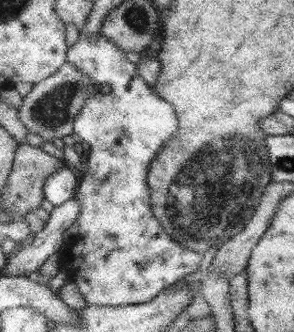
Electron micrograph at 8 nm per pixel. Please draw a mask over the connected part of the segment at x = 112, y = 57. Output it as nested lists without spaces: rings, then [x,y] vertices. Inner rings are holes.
[[[102,33],[95,37],[79,37],[79,39],[70,46],[67,60],[80,68],[85,74],[88,74],[96,84],[101,84],[104,88],[103,92],[96,92],[91,96],[91,100],[87,100],[87,104],[81,109],[81,112],[75,117],[74,132],[82,138],[90,146],[88,154],[88,163],[81,172],[80,186],[76,192],[76,198],[81,205],[82,211],[78,216],[78,235],[68,242],[67,251],[60,254],[60,265],[66,271],[66,279],[69,278],[77,284],[80,293],[85,297],[86,304],[97,304],[99,306],[121,306],[127,304],[143,304],[151,302],[158,294],[161,294],[166,288],[182,280],[190,279],[197,272],[199,264],[203,262],[203,252],[195,252],[190,248],[185,248],[183,244],[173,241],[169,237],[167,230],[164,230],[163,225],[157,220],[157,217],[152,211],[151,204],[151,189],[148,184],[148,174],[150,164],[155,160],[161,147],[167,142],[175,138],[178,134],[179,119],[175,107],[171,103],[161,99],[154,88],[141,76],[138,65],[131,62],[125,56],[125,51],[120,49],[109,37],[105,37]]]

